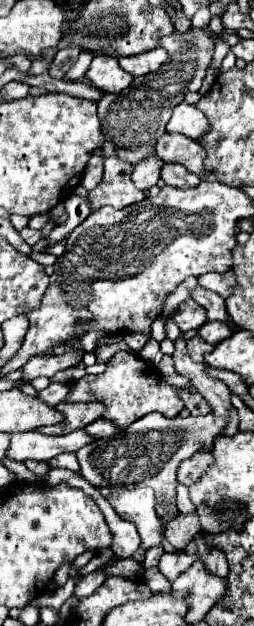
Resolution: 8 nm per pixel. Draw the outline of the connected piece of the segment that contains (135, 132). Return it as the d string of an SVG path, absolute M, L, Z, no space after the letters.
M192 28L184 34L174 32L164 36L160 38L160 46L168 52L168 62L162 66L162 70L134 78L130 90L124 90L122 94L104 94L98 102L100 128L104 138L116 146L118 158L132 164L138 164L156 152L158 138L166 134L166 122L170 120L168 114L184 100L186 92L196 92L200 88L214 54L214 38L198 28Z

